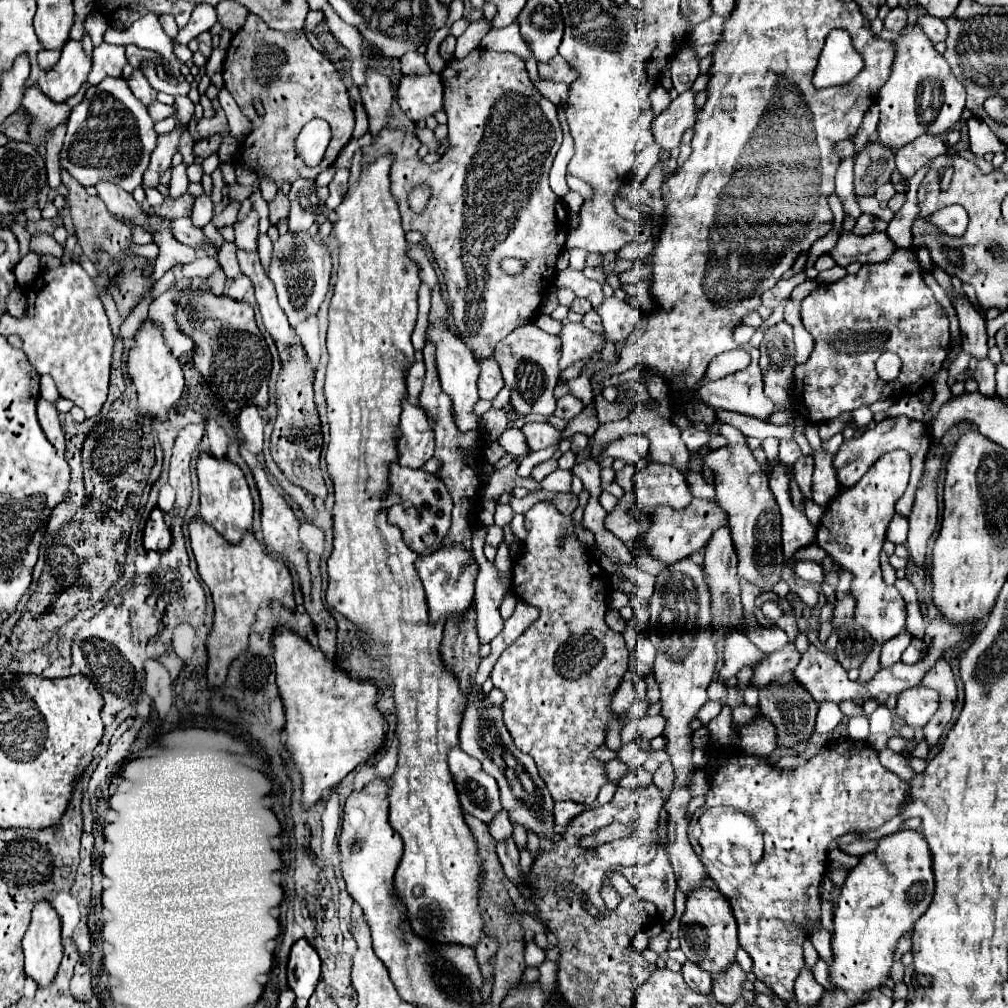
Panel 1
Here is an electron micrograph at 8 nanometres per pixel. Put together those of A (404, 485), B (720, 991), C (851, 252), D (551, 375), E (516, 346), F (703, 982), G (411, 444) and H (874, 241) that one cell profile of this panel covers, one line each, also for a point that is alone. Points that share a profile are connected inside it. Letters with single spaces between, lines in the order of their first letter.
A
B
C H
D E
F
G

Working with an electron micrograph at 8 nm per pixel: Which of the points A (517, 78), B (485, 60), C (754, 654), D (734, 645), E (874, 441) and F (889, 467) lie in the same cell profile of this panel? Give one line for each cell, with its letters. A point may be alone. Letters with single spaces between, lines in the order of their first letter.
A B
C D
E
F

